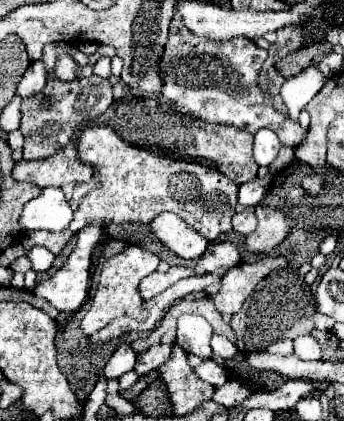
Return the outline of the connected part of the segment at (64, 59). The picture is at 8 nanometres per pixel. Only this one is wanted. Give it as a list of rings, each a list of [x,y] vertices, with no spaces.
[[[60,55],[54,67],[54,75],[60,81],[72,81],[76,79],[76,61],[70,55]]]

